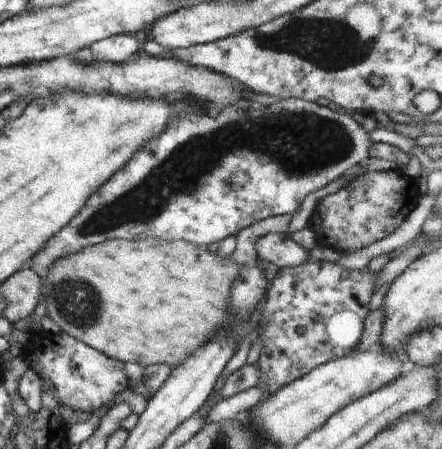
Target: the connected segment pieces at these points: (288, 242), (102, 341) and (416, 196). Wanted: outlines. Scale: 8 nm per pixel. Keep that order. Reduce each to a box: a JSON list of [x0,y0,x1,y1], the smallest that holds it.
[[251,233,311,269],[40,240,240,368],[308,169,422,254]]

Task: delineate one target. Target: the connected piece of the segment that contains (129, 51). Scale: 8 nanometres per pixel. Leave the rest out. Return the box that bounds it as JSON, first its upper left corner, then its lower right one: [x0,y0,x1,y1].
[91,34,142,62]

